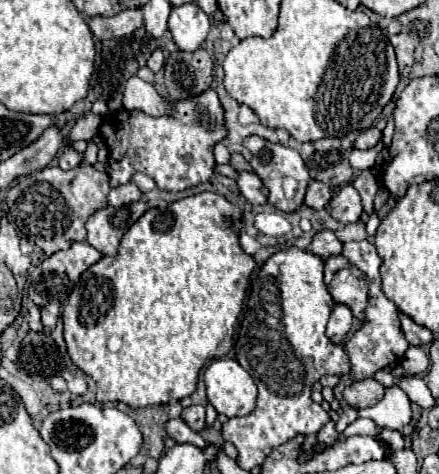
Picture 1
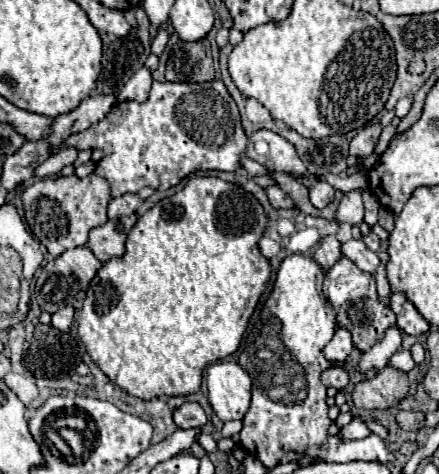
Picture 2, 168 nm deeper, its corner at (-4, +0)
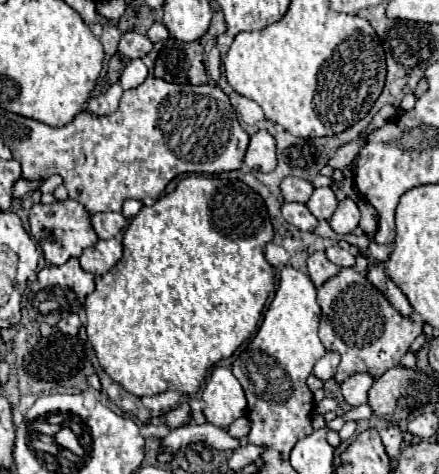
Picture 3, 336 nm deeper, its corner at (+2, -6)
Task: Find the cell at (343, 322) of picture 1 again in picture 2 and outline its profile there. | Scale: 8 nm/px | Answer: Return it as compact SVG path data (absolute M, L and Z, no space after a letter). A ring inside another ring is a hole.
M336 328L334 338L324 348L324 356L332 362L340 362L340 360L346 360L346 356L352 352L352 348L354 348L352 334L346 328Z

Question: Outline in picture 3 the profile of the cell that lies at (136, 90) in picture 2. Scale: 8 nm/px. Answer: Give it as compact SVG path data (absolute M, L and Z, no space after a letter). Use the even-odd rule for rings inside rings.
M130 60L130 62L126 64L122 76L120 76L120 84L122 84L124 90L136 88L136 86L140 86L140 84L146 80L146 76L148 76L146 64L144 64L142 60Z

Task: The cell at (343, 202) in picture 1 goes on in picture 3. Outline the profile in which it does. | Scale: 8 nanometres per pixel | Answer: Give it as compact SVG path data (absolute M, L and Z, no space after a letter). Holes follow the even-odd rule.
M352 198L342 200L338 204L338 210L334 212L334 216L330 218L332 230L340 236L354 232L358 228L358 222L360 222L360 210Z

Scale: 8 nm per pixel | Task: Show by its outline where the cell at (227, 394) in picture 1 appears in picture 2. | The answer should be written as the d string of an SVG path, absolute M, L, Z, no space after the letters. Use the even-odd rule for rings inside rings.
M216 362L206 370L208 400L214 414L226 420L240 420L250 408L252 380L238 362Z

